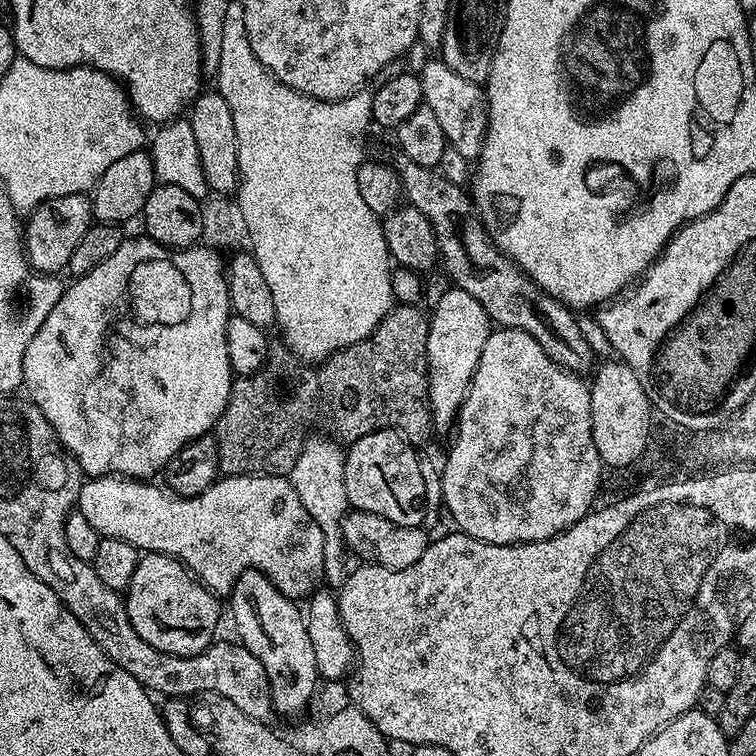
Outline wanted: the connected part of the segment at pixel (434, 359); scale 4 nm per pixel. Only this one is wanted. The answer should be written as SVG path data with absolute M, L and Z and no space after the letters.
M452 286L439 299L438 304L431 306L428 321L428 401L432 407L432 422L437 429L451 429L455 425L462 402L468 396L468 387L472 384L472 375L478 366L478 358L482 358L482 346L486 346L486 338L494 331L492 319L482 310L482 302L466 294L466 290Z

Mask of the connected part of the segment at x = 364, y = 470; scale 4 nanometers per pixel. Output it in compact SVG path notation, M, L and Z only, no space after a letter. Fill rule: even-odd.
M378 430L351 441L347 445L344 457L344 477L346 478L346 498L355 511L378 514L390 518L398 526L419 528L424 520L424 472L420 469L420 460L416 457L417 449L409 444L399 432Z

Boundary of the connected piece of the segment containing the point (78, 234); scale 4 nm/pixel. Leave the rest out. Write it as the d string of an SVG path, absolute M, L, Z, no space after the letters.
M85 193L66 194L42 202L27 213L22 228L22 243L29 265L40 274L63 273L70 262L70 254L74 254L78 242L82 242L82 234L86 234L93 223L92 201Z

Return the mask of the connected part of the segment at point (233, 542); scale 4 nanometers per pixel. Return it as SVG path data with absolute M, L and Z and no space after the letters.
M94 476L80 486L76 508L102 538L122 538L141 553L157 552L180 560L197 580L217 597L231 593L234 582L251 568L258 570L286 598L300 602L321 587L323 572L323 534L292 488L291 479L282 476L224 476L200 496L177 496L166 486L131 476Z

